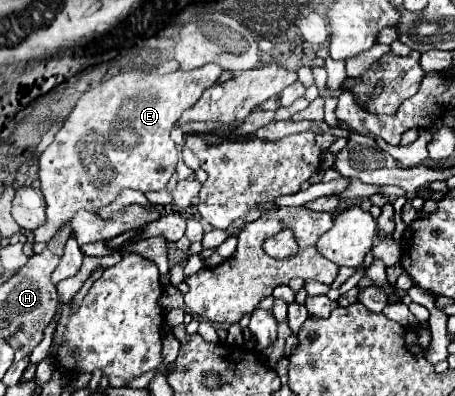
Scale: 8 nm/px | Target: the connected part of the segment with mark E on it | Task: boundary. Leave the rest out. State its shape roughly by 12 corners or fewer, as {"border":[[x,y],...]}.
{"border":[[223,69],[119,73],[39,157],[51,241],[125,187],[161,191],[169,133]]}

